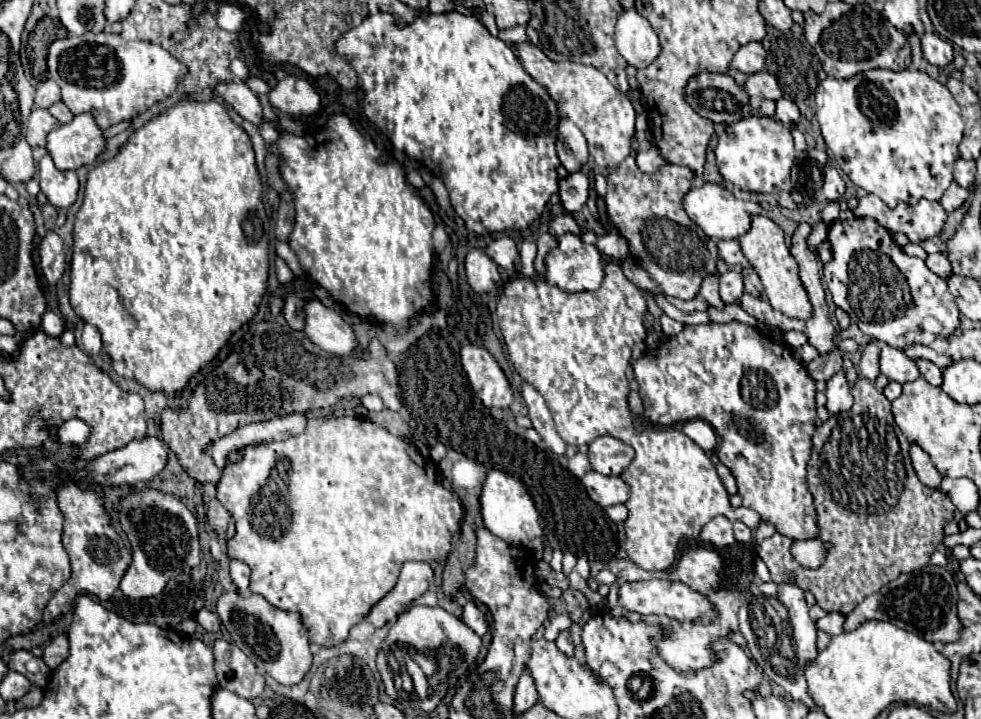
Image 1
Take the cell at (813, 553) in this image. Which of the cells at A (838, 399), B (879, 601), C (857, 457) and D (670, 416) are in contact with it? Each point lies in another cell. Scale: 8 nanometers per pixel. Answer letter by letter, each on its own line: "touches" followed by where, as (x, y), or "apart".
A: apart
B: apart
C: touches (805, 566)
D: touches (805, 538)

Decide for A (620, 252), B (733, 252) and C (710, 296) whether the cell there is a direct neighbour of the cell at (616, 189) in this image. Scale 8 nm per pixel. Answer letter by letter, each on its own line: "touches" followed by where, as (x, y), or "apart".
A: touches (626, 240)
B: touches (716, 250)
C: touches (702, 281)

